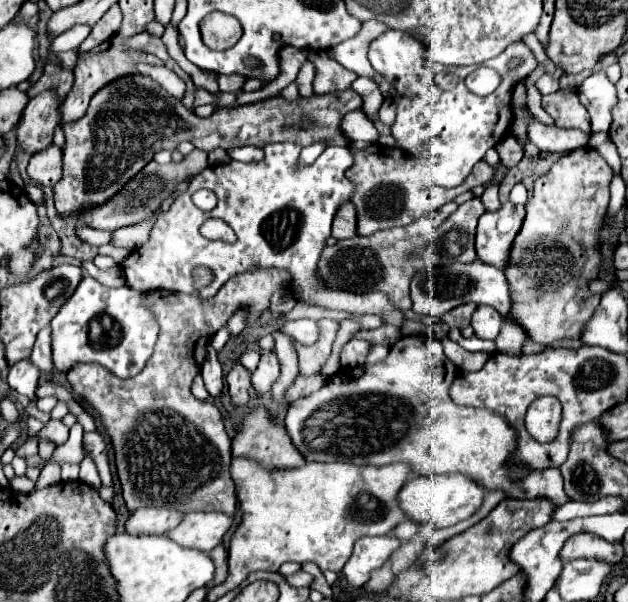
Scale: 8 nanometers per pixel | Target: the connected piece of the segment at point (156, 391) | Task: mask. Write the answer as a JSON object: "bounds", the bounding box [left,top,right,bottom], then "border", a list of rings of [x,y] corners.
{"bounds":[67,270,289,516],"border":[[[253,270],[235,276],[213,298],[207,300],[201,300],[199,296],[169,292],[169,290],[149,292],[145,294],[145,302],[159,322],[159,338],[155,342],[153,356],[147,360],[145,368],[139,374],[129,380],[121,380],[113,376],[109,370],[101,368],[99,364],[79,364],[67,374],[71,388],[79,396],[83,396],[83,400],[89,406],[95,408],[95,412],[103,422],[105,434],[111,438],[115,450],[117,476],[123,486],[123,498],[129,512],[143,506],[157,506],[157,508],[177,510],[181,514],[195,512],[195,510],[205,510],[205,512],[213,510],[213,512],[235,516],[237,496],[235,496],[235,484],[229,476],[231,438],[225,432],[219,410],[213,404],[197,400],[191,394],[191,382],[201,372],[201,366],[207,358],[207,344],[213,338],[213,334],[221,330],[239,308],[249,310],[245,324],[255,322],[269,308],[271,294],[285,288],[285,284],[289,284],[289,272]]]}

